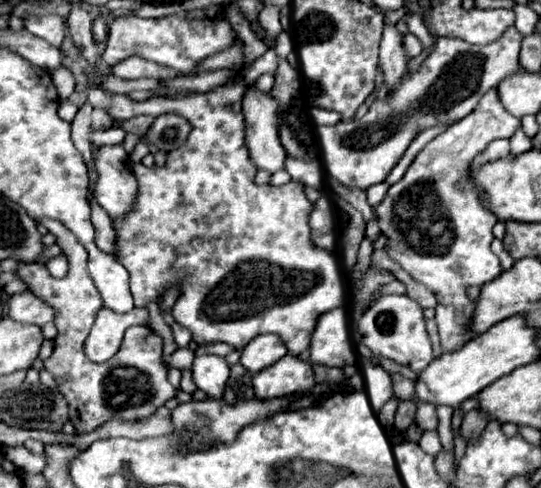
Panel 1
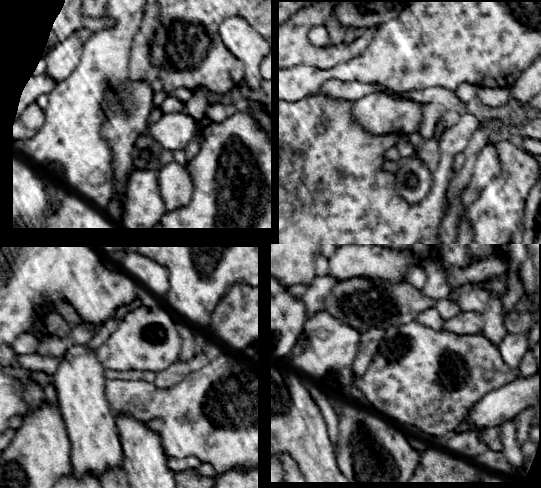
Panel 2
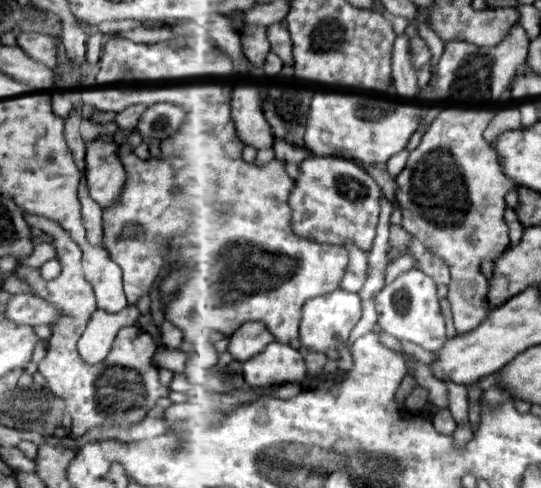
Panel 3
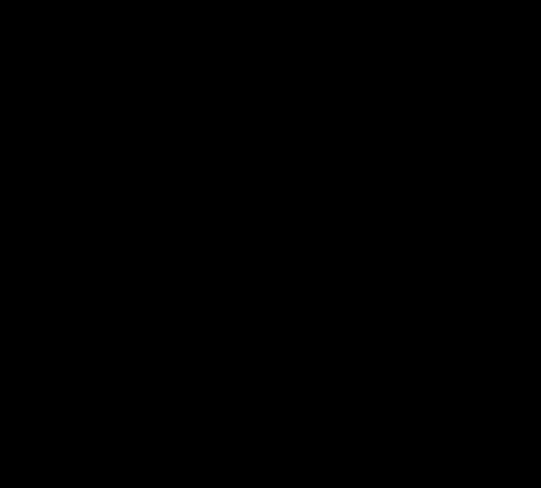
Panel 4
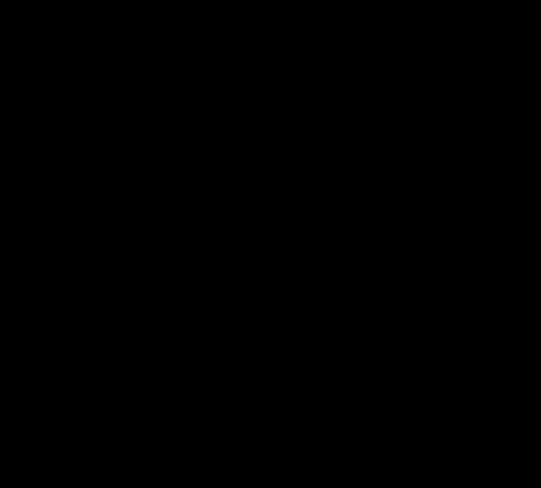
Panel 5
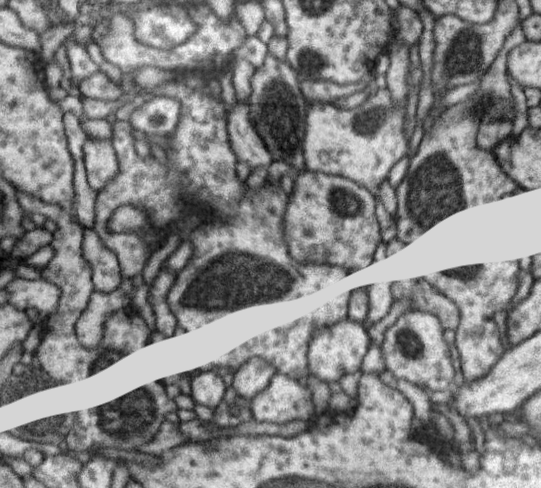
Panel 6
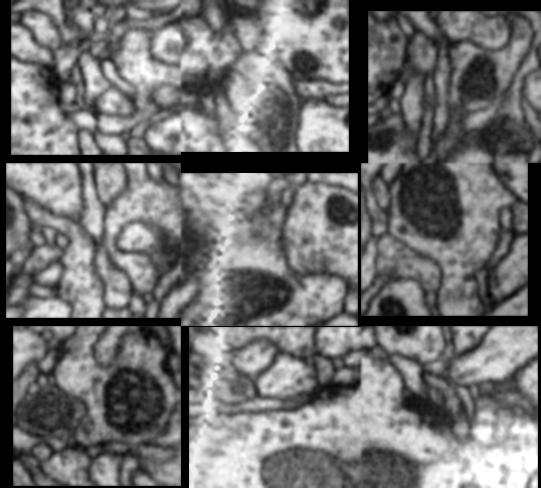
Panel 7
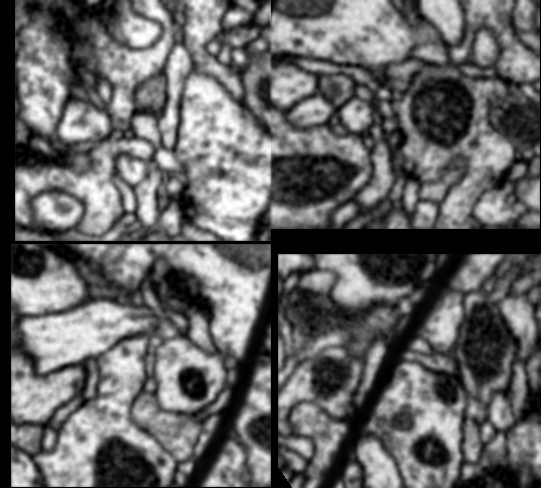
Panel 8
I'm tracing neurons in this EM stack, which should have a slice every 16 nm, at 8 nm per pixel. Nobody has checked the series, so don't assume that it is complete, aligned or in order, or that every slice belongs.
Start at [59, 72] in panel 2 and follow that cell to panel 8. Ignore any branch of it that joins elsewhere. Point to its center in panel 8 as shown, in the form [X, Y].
[442, 9]

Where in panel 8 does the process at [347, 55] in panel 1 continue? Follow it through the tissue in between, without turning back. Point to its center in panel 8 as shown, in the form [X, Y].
[427, 453]

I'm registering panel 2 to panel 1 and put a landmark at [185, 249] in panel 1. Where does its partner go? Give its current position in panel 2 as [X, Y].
[296, 163]

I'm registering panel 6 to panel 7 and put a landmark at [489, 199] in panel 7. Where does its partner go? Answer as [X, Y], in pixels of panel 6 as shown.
[492, 187]

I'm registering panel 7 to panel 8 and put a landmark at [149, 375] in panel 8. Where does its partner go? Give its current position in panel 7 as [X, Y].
[434, 309]

